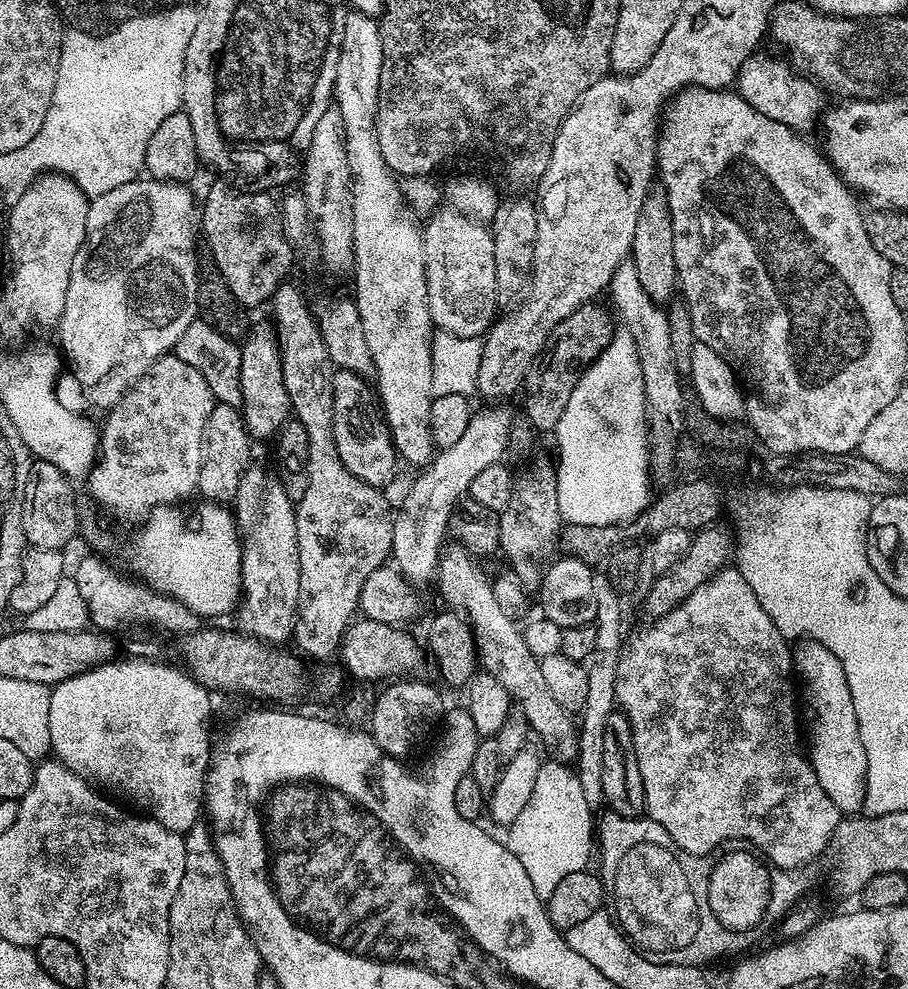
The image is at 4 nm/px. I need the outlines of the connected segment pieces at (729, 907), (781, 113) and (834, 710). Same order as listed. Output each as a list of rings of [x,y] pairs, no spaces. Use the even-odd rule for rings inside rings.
[[[732,852],[725,860],[720,860],[706,876],[708,881],[708,905],[712,917],[719,927],[737,934],[748,934],[752,924],[767,915],[772,903],[772,876],[767,863],[759,855],[739,856]],[[757,856],[757,857],[756,857]],[[748,876],[748,900],[744,897],[744,879]],[[748,904],[748,908],[747,908]]]
[[[752,54],[741,63],[734,80],[734,88],[740,99],[747,102],[758,114],[764,114],[774,122],[782,122],[787,128],[793,130],[808,128],[815,120],[817,123],[822,112],[821,89],[783,61],[776,60],[767,60],[764,56]]]
[[[804,638],[791,653],[792,667],[795,679],[798,681],[798,700],[802,705],[802,716],[808,719],[806,728],[806,755],[812,762],[812,769],[822,786],[826,790],[826,798],[834,802],[834,806],[841,814],[856,814],[863,809],[866,798],[866,754],[862,750],[862,738],[858,734],[858,718],[854,718],[854,704],[850,698],[849,687],[846,686],[846,676],[838,658],[830,654],[821,644]]]

